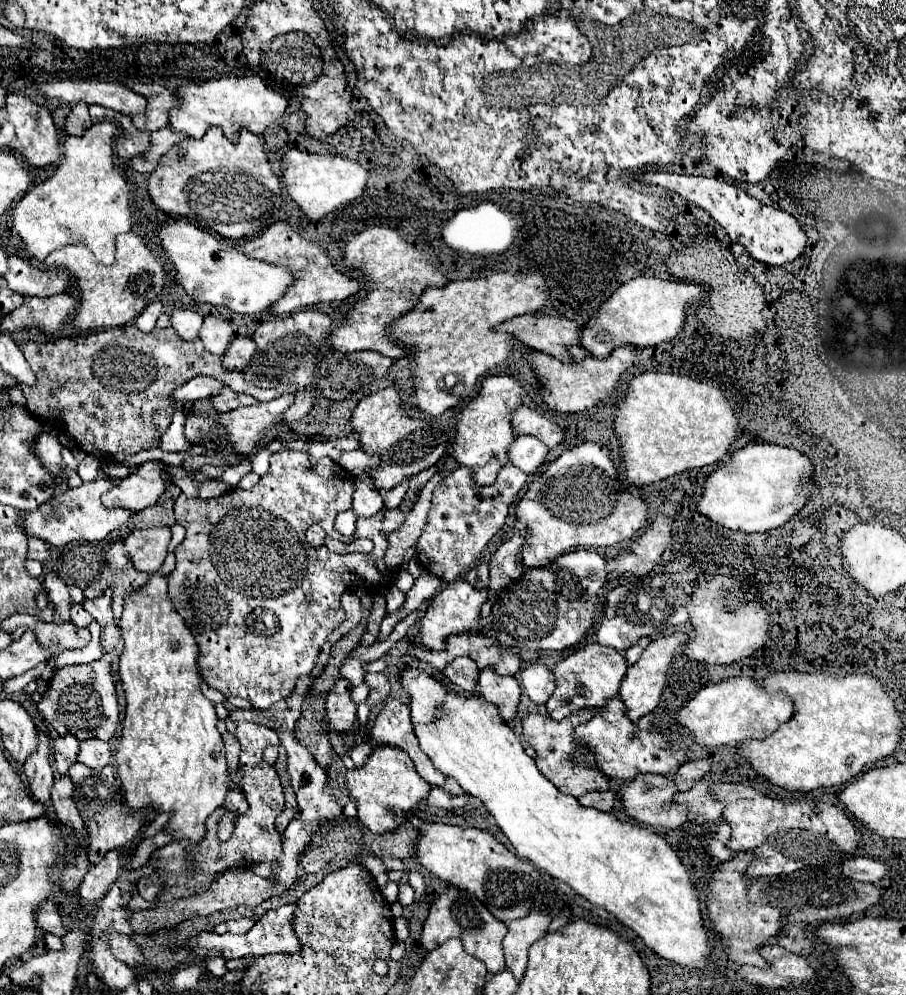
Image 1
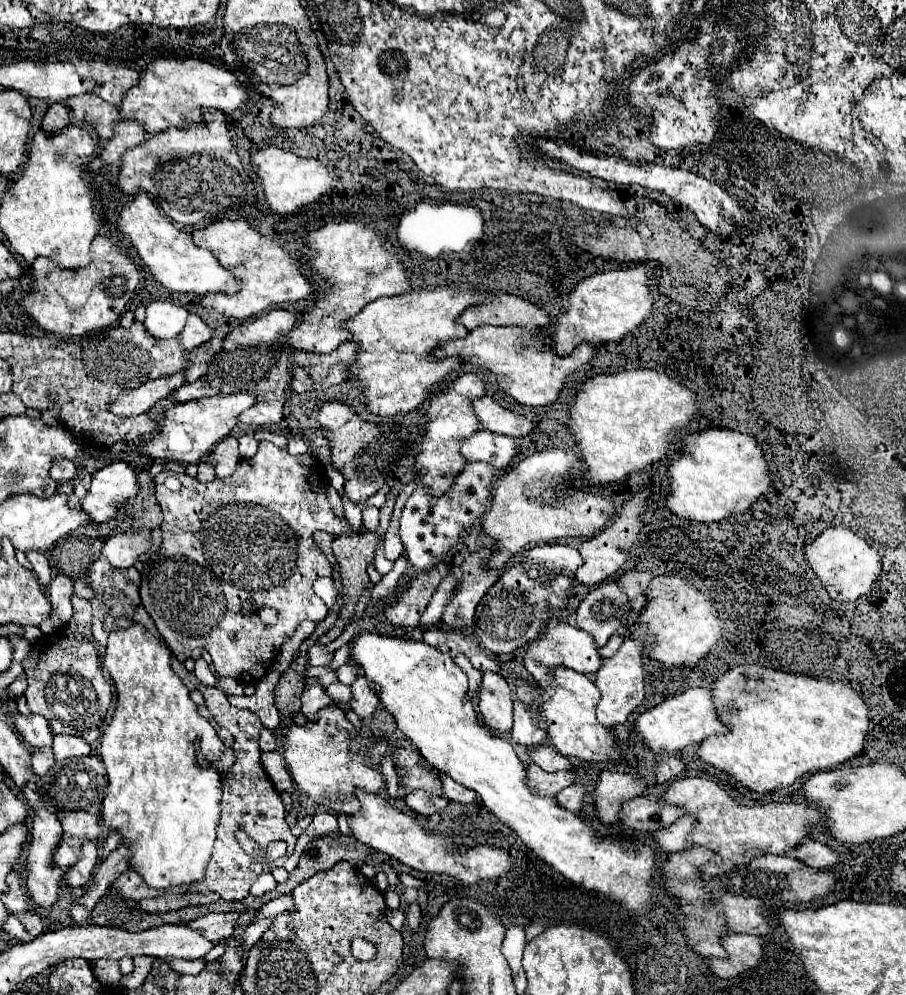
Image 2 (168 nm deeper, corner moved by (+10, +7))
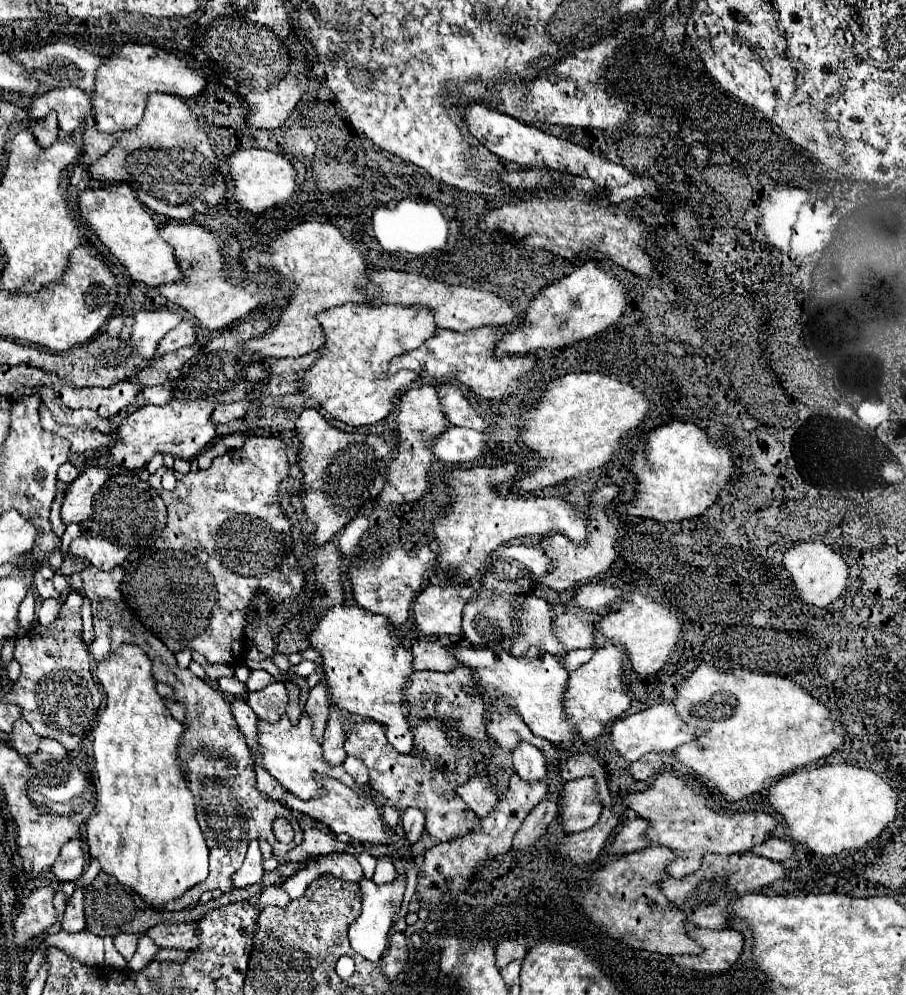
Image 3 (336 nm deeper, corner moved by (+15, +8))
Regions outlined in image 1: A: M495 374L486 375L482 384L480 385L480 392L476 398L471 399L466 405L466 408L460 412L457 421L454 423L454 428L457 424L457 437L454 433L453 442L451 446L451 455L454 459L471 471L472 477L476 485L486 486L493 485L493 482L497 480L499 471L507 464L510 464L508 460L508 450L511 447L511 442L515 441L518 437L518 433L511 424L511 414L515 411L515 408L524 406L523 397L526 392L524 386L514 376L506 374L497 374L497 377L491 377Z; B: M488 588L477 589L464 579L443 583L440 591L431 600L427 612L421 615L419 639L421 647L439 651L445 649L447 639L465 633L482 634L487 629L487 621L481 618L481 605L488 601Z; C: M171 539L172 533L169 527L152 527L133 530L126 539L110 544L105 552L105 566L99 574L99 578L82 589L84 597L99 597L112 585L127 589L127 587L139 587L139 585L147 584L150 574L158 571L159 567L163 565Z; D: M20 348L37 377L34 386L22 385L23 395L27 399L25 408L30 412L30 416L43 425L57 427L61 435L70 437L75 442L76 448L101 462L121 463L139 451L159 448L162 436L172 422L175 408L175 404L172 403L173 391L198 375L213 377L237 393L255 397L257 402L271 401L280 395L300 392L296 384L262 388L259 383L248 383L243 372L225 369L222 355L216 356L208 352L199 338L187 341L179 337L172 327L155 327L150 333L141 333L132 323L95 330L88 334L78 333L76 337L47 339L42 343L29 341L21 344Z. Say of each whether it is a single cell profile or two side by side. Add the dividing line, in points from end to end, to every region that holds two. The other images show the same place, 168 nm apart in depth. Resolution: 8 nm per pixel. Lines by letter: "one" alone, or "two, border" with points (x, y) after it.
A: one
B: one
C: two, border (123, 540), (122, 542), (131, 563), (137, 569), (149, 574)
D: one

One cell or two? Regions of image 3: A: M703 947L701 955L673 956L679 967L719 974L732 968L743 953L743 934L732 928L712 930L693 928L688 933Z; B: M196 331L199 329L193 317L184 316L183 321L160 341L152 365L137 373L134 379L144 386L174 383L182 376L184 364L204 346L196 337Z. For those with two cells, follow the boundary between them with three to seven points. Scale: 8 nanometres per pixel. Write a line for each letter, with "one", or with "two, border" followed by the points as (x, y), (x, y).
A: one
B: two, border (198, 341), (177, 349), (156, 357)

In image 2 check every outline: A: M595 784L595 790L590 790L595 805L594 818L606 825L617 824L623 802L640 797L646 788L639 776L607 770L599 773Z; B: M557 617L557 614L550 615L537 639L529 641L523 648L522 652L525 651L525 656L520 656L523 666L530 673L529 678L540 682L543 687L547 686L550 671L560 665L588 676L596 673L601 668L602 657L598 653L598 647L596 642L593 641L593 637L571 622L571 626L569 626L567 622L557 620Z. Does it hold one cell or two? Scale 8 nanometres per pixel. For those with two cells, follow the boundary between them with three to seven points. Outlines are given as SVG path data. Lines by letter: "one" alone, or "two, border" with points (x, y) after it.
A: one
B: one

